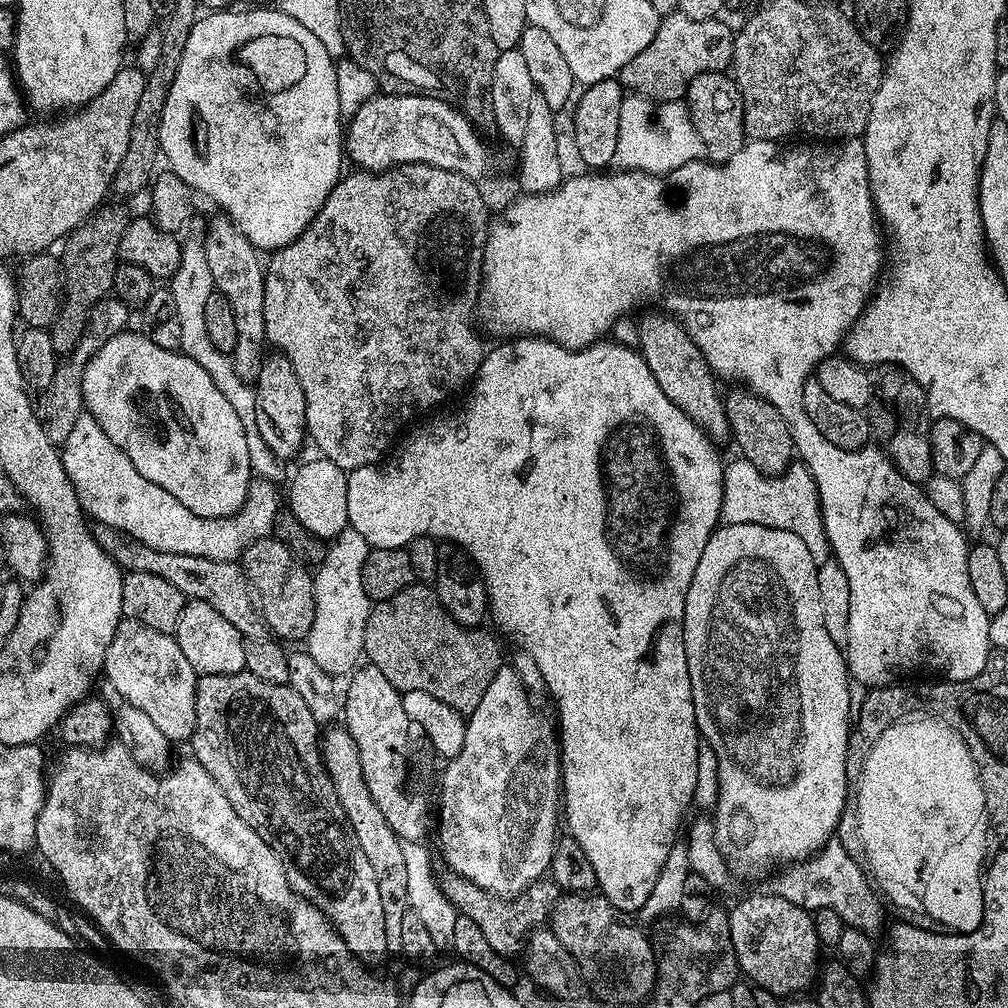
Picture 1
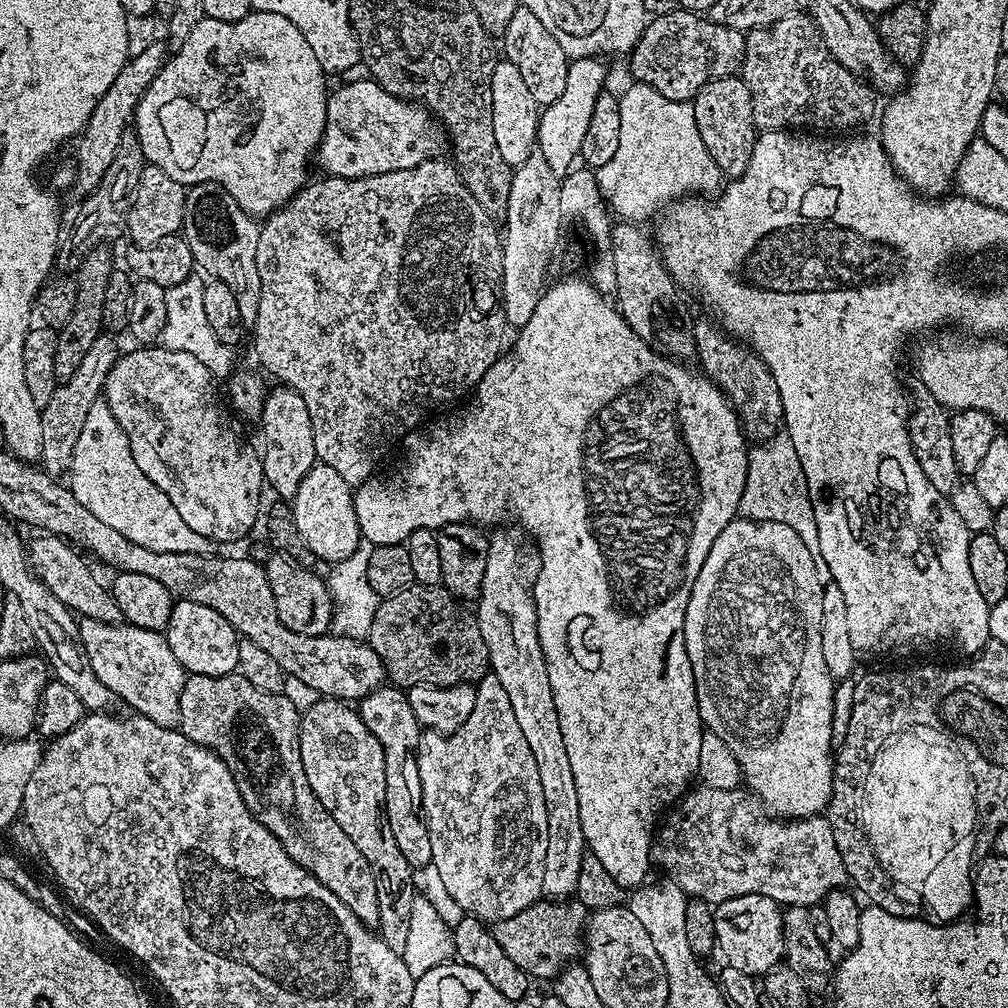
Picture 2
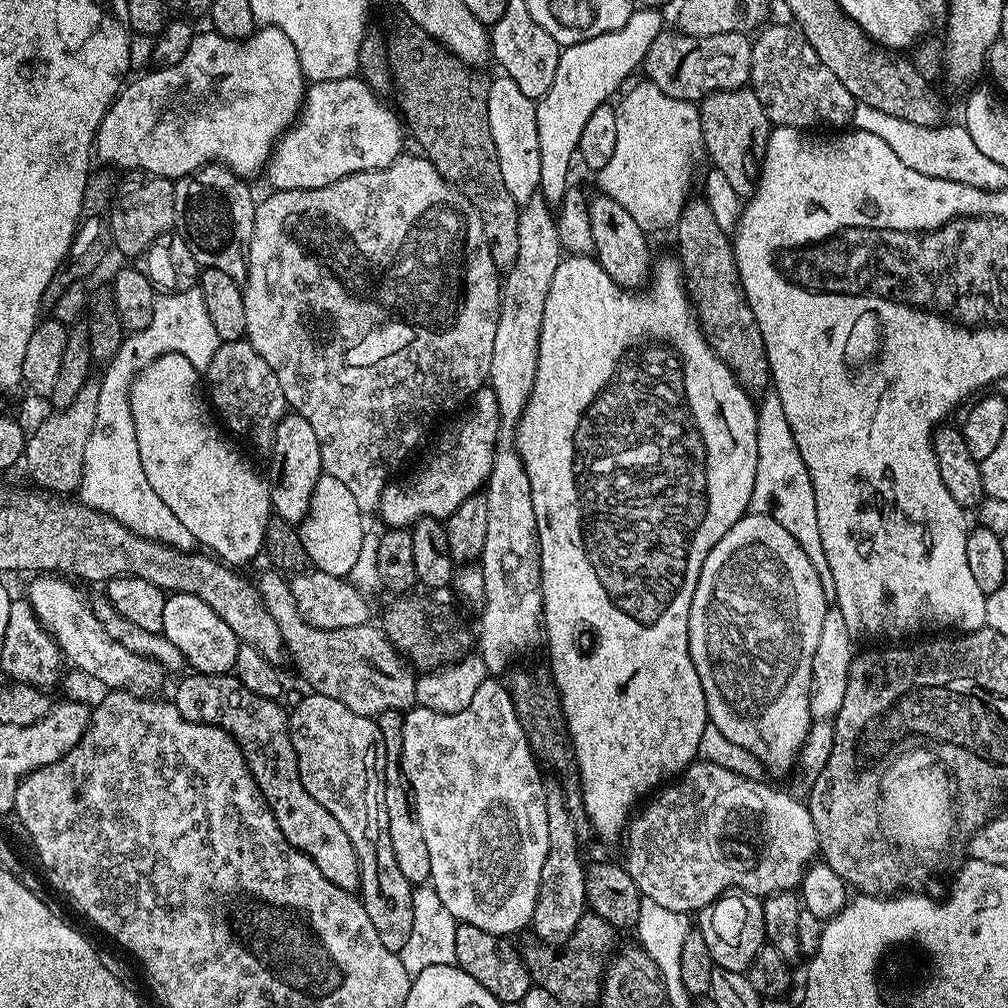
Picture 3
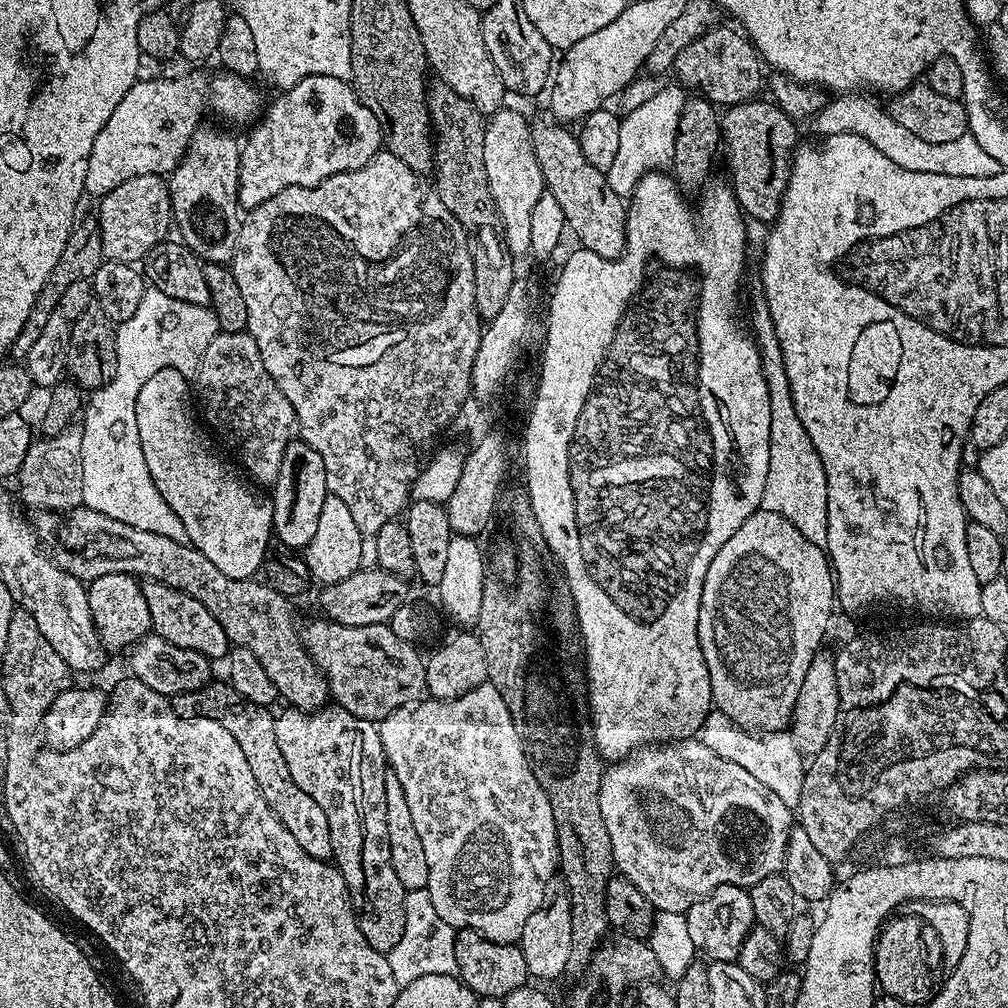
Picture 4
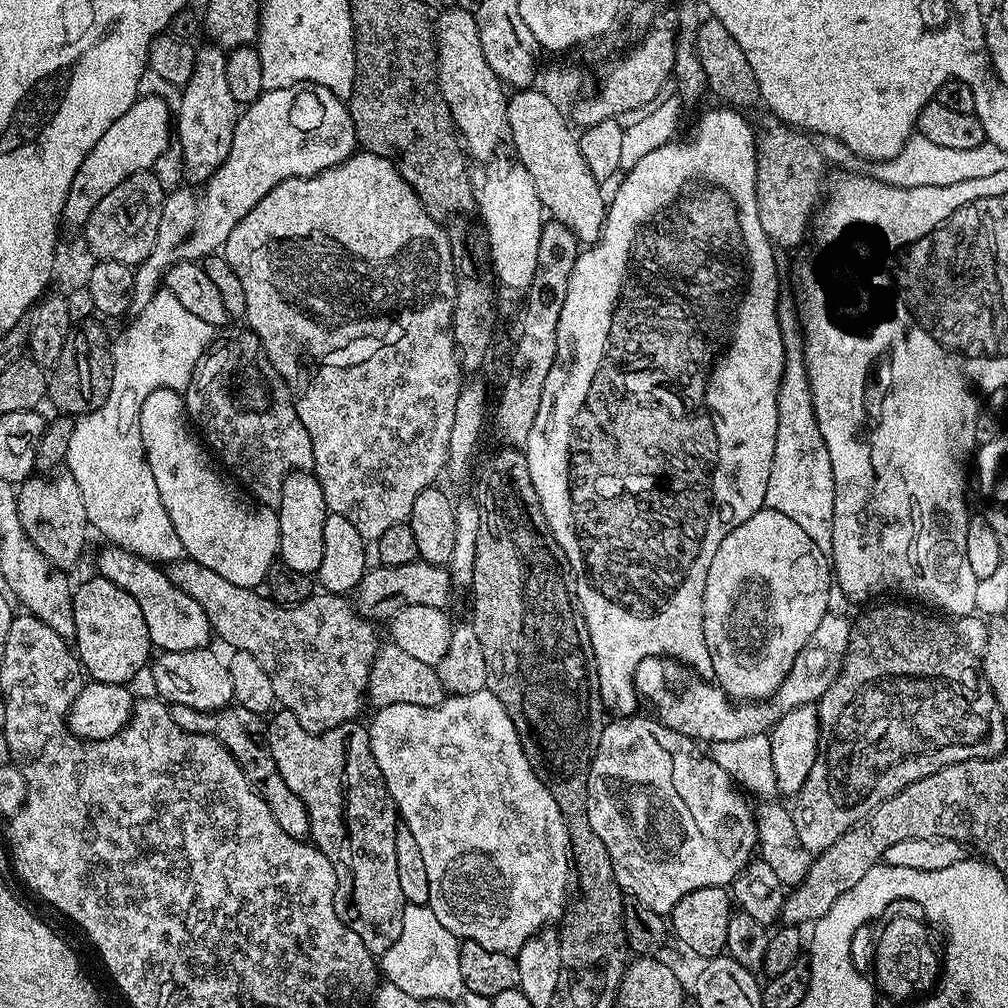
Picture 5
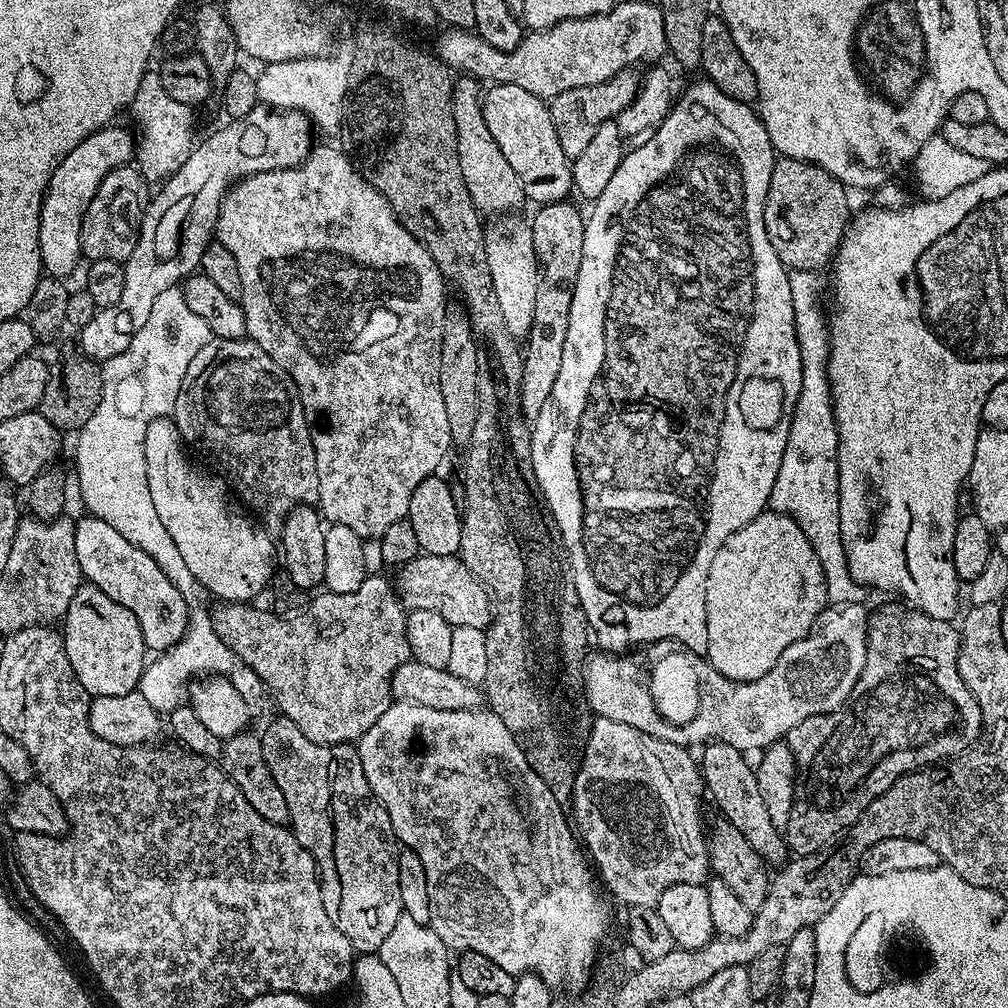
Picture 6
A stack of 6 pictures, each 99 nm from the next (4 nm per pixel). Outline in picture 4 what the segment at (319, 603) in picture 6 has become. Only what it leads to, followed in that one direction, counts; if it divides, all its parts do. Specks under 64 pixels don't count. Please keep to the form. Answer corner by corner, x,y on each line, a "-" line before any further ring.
83,506
72,509
61,518
55,512
41,511
40,521
35,521
34,527
43,543
50,546
52,561
66,574
74,574
74,578
90,582
94,578
102,578
102,574
130,574
141,581
162,582
174,590
182,590
182,594
190,594
197,602
202,602
214,618
218,618
218,626
226,630
229,641
237,648
250,650
258,662
262,662
262,670
266,670
270,682
274,682
276,695
281,701
303,712
316,712
329,703
328,679
320,673
310,654
304,649
300,640
300,628
292,617
292,608
289,597
278,594
266,582
259,579
239,580
230,578
206,558
191,544
179,544
174,538
162,538
162,534
150,534
146,530
138,530
134,526
126,526
126,522
118,522
98,510
90,510

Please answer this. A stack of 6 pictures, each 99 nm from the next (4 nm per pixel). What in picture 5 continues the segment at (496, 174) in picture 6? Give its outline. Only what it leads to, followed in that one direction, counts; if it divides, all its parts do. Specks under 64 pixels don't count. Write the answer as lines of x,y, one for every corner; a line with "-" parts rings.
459,6
443,9
435,17
436,61
438,62
438,86
446,106
450,106
452,120
467,155
473,161
488,162
500,151
500,143
508,136
508,96
506,88
490,70
486,54
482,54
482,38
478,38
475,15

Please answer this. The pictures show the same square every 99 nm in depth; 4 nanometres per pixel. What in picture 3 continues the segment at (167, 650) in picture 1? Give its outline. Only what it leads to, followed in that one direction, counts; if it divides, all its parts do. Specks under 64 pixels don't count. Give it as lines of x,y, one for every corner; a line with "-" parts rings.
36,574
28,584
26,599
40,620
51,633
60,648
63,659
76,668
81,668
88,676
93,676
108,690
131,690
137,694
156,694
164,684
166,672
152,659
126,650
119,642
114,642
102,628
102,622
95,617
92,605
75,588
69,579
56,574

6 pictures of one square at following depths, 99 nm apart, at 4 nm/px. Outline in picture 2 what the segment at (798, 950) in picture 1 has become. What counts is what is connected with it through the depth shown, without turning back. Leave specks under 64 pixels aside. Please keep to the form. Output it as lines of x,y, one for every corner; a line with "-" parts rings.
746,894
745,896
735,896
730,898
726,902
715,905
714,911
716,917
714,918
714,930
716,931
716,942
719,951
724,951
727,967
733,968
734,970
742,970
742,974
751,976
753,978
763,978
767,972
771,972
773,968
777,967
784,959
784,917
782,915
781,905
777,904
776,901
766,898
762,894

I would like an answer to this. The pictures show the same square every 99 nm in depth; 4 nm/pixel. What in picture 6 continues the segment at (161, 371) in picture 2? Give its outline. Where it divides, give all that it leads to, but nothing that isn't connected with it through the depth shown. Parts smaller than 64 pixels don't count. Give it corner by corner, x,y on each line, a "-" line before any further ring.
157,416
154,422
150,422
144,439
144,453
146,454
146,482
150,482
150,498
154,501
154,510
158,510
158,518
162,518
162,526
166,526
170,538
174,538
175,544
178,545
178,554
182,554
186,567
194,573
199,587
205,588
213,597
220,596
216,598
224,602
251,602
263,588
269,587
274,575
272,559
275,556
277,559
278,552
274,547
273,537
267,528
257,523
237,503
223,475
215,471
207,472
206,469
192,464
191,458
184,451
186,451
186,445
180,439
180,431
175,419

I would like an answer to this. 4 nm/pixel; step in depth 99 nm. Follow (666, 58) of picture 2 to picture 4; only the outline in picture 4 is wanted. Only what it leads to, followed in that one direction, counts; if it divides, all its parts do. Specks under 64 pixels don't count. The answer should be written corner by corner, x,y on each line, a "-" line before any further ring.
716,26
678,54
671,71
685,89
704,96
711,104
731,106
753,99
760,88
760,53
743,31

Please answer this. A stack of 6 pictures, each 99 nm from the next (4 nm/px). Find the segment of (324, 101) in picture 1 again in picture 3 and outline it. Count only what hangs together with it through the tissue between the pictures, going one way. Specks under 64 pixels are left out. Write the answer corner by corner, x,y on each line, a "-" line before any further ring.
267,26
257,27
254,33
242,40
231,40
230,37
224,37
222,34
215,32
213,30
207,30
201,34
193,35
192,41
190,42
190,50
186,50
186,58
182,58
182,62
178,62
177,64
171,64
169,68
157,67
155,69
156,72
152,72
153,70
145,71
143,74
137,75
140,76
136,81
131,84
131,82
125,83
123,87
121,87
120,92
117,94
116,99
112,101
112,105
108,107
107,114
102,118
102,122
100,123
100,128
96,132
96,143
94,145
94,156
98,161
101,160
101,165
104,166
112,166
108,164
117,164
120,168
132,168
128,170
139,170
141,173
150,175
150,176
167,176
169,178
179,178
182,176
190,176
192,173
196,172
199,168
204,167
205,164
210,163
218,163
223,164
225,168
230,169
230,171
235,174
235,176
239,176
241,178
249,178
248,176
252,176
255,172
263,173
265,171
266,165
268,163
268,157
272,155
275,147
276,141
280,139
281,136
284,135
285,132
288,131
289,128
292,127
296,122
296,117
299,116
301,108
304,106
304,97
306,95
306,77
304,71
302,70
302,66
300,65
300,59
298,58
298,50
294,50
294,42
290,42
290,38
286,38
286,34
282,34
282,30
278,30
277,28
270,28

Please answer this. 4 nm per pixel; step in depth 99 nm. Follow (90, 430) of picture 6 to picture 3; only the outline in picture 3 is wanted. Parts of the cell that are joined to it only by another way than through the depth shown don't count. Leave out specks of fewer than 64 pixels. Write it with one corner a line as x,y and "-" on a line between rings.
199,287
185,292
166,292
157,295
154,314
141,332
125,335
122,346
114,358
107,361
104,377
99,377
98,406
94,428
85,448
84,476
81,478
78,496
89,508
98,510
144,536
172,548
192,550
197,547
194,534
174,518
170,506
154,494
142,470
142,458
138,454
138,438
134,434
134,418
130,414
128,391
132,380
150,362
166,354
182,354
197,370
206,370
210,358
220,349
221,341
206,314
206,302

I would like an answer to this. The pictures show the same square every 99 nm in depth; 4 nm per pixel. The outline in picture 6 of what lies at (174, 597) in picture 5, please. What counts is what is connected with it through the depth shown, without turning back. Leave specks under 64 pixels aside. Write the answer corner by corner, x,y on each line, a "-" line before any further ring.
84,514
81,520
75,521
76,537
74,550
78,554
78,566
81,577
87,583
98,586
98,590
110,594
114,602
122,602
126,610
138,618
138,626
142,626
144,647
149,653
167,652
186,634
188,629
188,603
182,598
178,586
162,574
158,562
146,554
146,550
138,550
134,542
126,542
110,522
102,522
98,517

